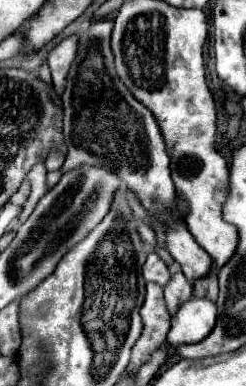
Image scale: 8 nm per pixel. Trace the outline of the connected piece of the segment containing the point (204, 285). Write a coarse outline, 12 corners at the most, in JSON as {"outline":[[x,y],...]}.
{"outline":[[217,267],[195,281],[193,295],[217,301]]}

